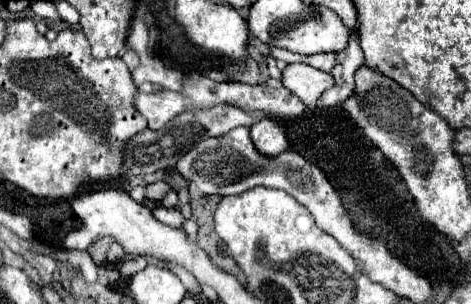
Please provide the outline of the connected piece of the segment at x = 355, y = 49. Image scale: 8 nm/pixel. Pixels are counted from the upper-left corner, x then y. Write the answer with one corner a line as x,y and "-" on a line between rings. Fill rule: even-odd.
358,28
352,30
346,50
336,53
335,56
336,65
332,75
336,84
328,92
324,92
322,98
318,100
318,106
322,106
322,108
338,106
340,102
344,102
354,92
354,74
364,64
362,48
358,44

